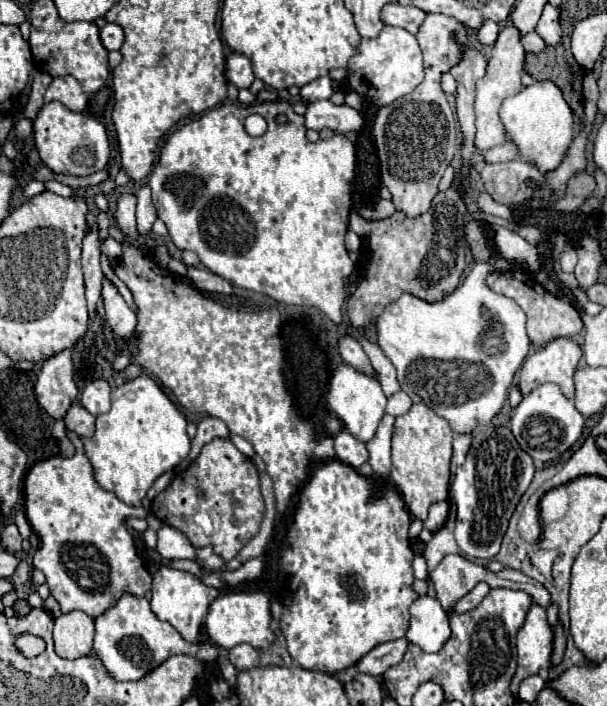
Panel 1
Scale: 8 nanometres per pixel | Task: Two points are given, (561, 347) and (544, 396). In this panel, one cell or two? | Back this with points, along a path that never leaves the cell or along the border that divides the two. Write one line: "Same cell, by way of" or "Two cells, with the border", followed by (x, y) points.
Two cells, with the border (523, 395), (530, 394), (532, 390), (542, 386), (542, 384), (554, 383), (560, 387), (562, 394), (566, 398), (573, 400)

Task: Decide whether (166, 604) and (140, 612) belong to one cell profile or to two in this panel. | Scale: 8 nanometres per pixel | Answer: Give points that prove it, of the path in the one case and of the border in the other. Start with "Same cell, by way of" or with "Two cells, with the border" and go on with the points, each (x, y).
Two cells, with the border (149, 602), (152, 612), (160, 620), (174, 626), (184, 640), (195, 642), (200, 639)

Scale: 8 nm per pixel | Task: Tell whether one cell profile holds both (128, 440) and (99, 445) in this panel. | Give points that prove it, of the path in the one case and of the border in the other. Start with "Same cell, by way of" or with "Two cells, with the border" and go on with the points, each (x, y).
Same cell, by way of (104, 439)

